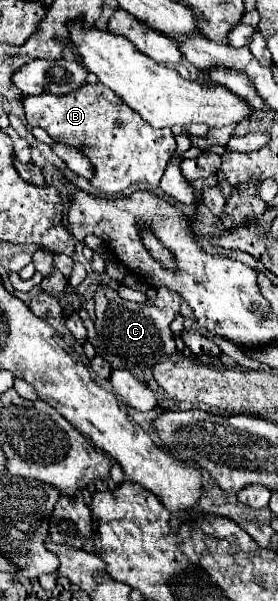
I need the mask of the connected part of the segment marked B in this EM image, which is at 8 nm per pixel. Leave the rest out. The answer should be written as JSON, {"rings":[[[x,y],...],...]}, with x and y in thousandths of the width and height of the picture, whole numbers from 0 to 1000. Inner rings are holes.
{"rings":[[[302,141],[295,148],[230,161],[158,155],[86,165],[94,201],[115,211],[151,211],[216,238],[288,248],[338,278],[324,298],[331,311],[374,321],[432,321],[482,304],[532,304],[561,311],[590,291],[612,258],[633,251],[633,228],[612,215],[547,215],[468,181],[439,175],[374,141]]]}

